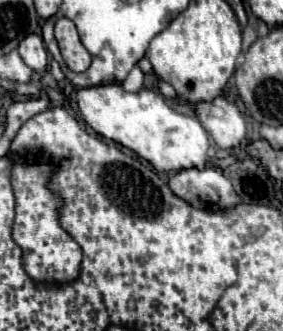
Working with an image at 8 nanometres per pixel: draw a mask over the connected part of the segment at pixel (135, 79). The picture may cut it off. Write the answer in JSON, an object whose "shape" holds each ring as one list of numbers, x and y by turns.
{"shape":[[136,65,134,71,130,71,130,75,128,75,120,85,122,85,126,91,140,91,140,89,142,89,142,79,144,79,144,75,142,75,140,67]]}

